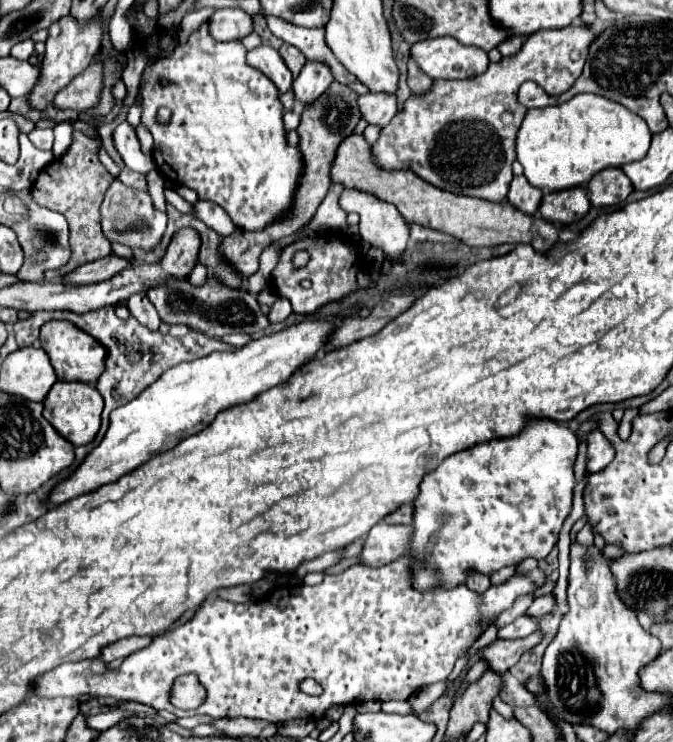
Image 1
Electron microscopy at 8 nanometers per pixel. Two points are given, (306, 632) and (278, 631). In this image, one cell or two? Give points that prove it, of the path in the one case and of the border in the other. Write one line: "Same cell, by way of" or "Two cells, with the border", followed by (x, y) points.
Same cell, by way of (305, 643), (284, 643)

